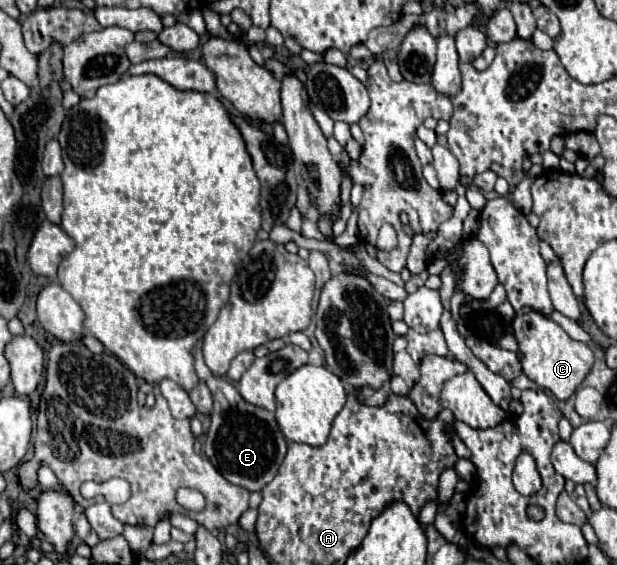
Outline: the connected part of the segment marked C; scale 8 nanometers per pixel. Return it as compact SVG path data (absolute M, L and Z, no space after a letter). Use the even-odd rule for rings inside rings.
M527 313L513 319L515 337L519 341L519 361L523 373L541 389L551 391L559 401L567 401L593 367L593 349L587 343L571 339L561 325L543 317L541 313Z

